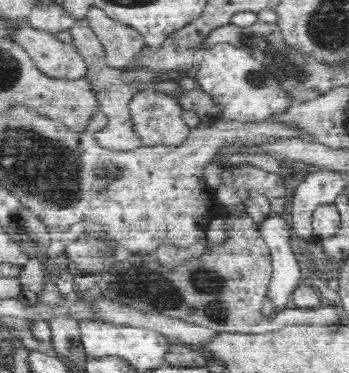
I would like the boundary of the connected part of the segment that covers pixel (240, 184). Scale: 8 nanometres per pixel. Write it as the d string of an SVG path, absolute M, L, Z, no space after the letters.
M233 165L227 168L227 171L231 173L231 180L224 182L216 189L216 198L222 206L226 206L227 209L234 208L240 203L250 199L250 195L266 196L266 199L271 203L272 212L277 214L287 214L284 209L286 205L286 185L283 178L278 173L268 173L260 168L251 165Z

